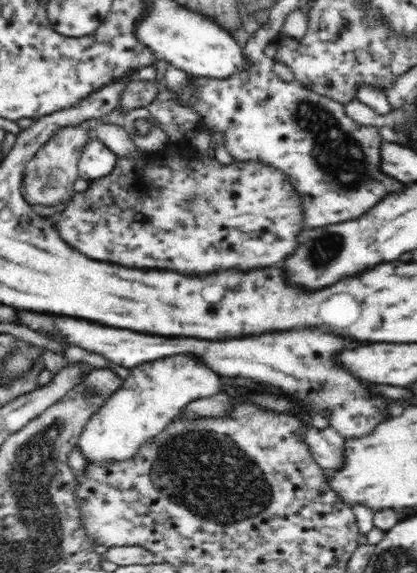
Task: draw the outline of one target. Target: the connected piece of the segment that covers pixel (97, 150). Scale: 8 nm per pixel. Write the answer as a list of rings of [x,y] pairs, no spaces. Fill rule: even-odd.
[[[94,138],[83,147],[78,162],[78,176],[87,181],[107,176],[113,170],[116,160],[117,155]]]

